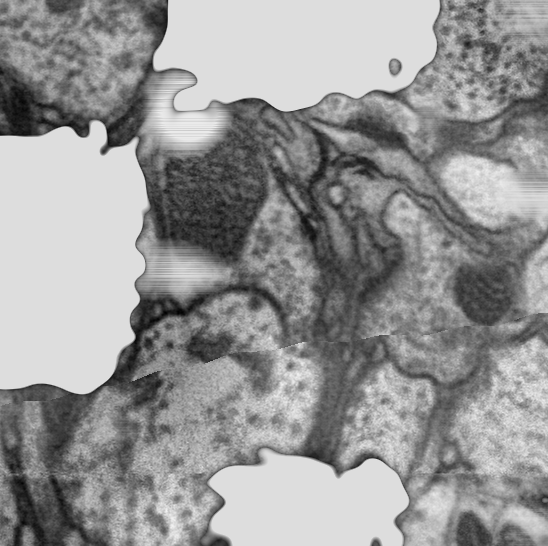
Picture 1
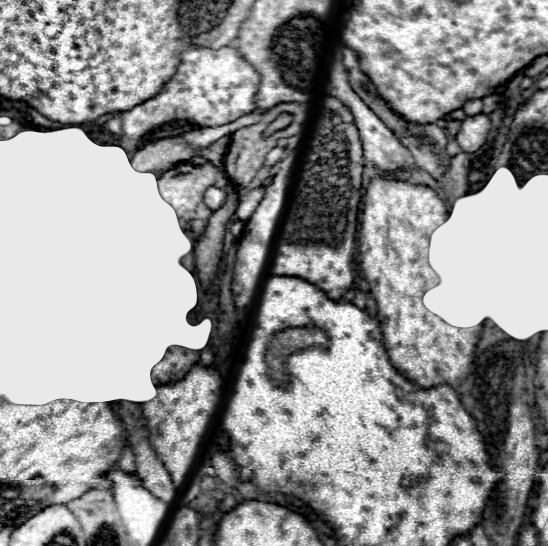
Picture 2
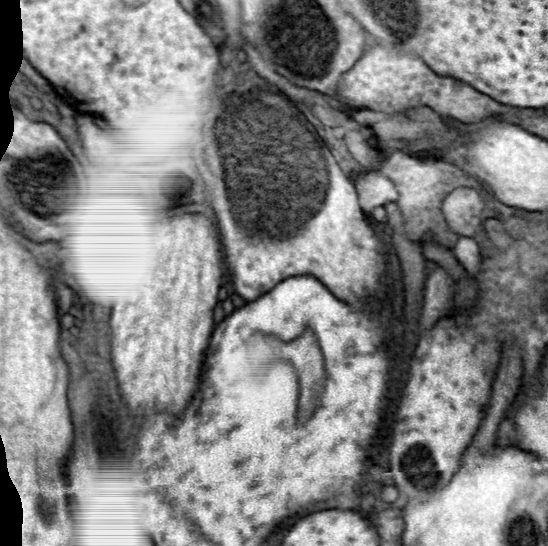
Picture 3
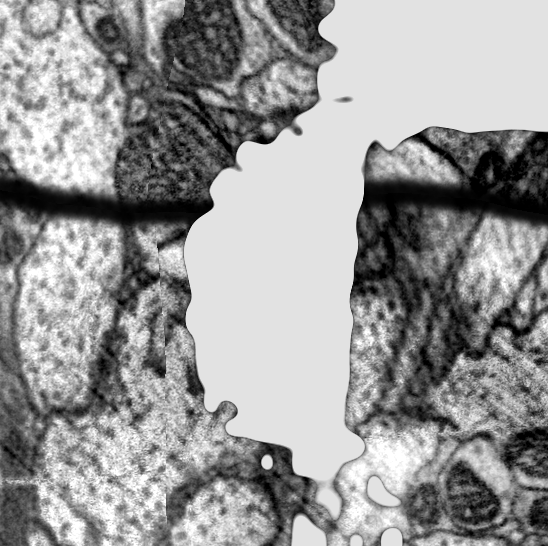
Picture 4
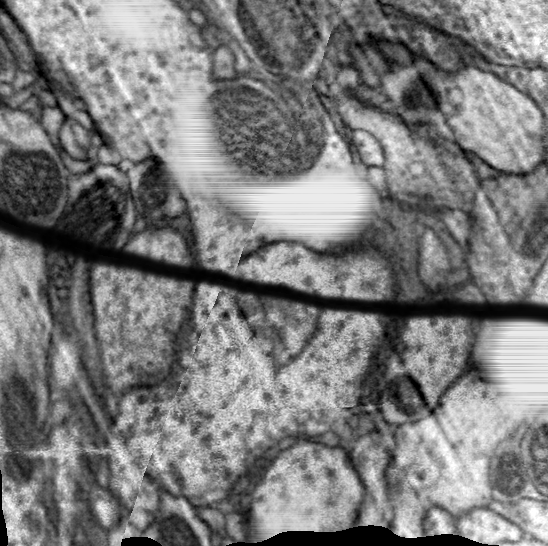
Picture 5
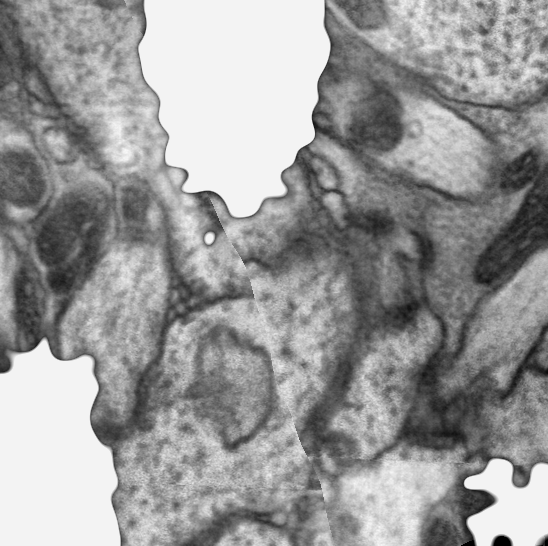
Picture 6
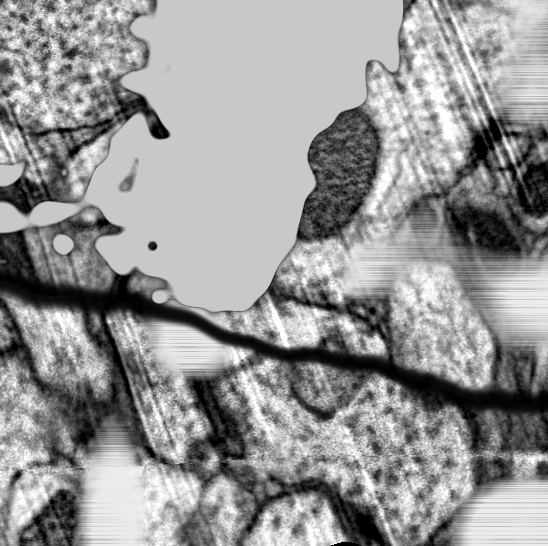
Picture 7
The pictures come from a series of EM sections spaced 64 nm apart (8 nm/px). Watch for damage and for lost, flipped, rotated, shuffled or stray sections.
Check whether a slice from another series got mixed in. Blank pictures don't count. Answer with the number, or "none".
none

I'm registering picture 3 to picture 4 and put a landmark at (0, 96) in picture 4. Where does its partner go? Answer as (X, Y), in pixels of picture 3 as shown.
(94, 64)

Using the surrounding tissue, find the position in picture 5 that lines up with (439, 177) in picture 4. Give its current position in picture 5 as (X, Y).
(530, 123)

